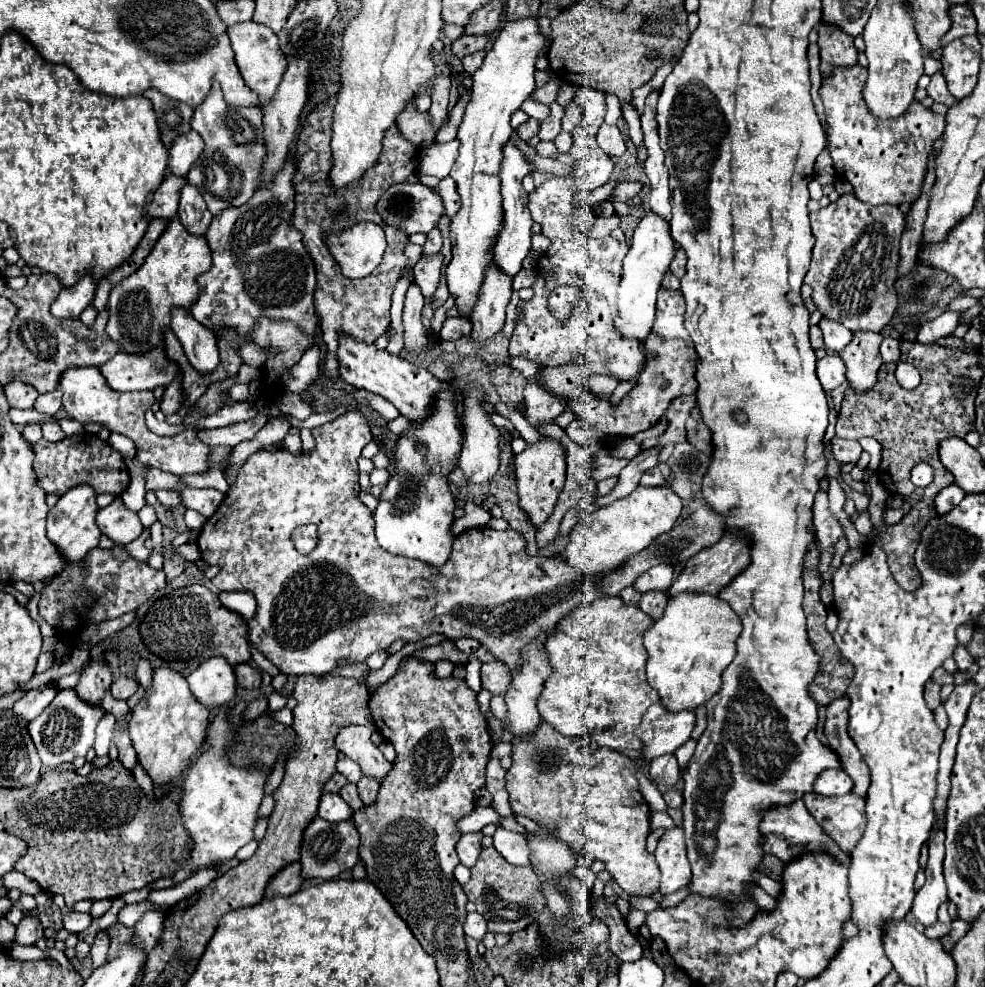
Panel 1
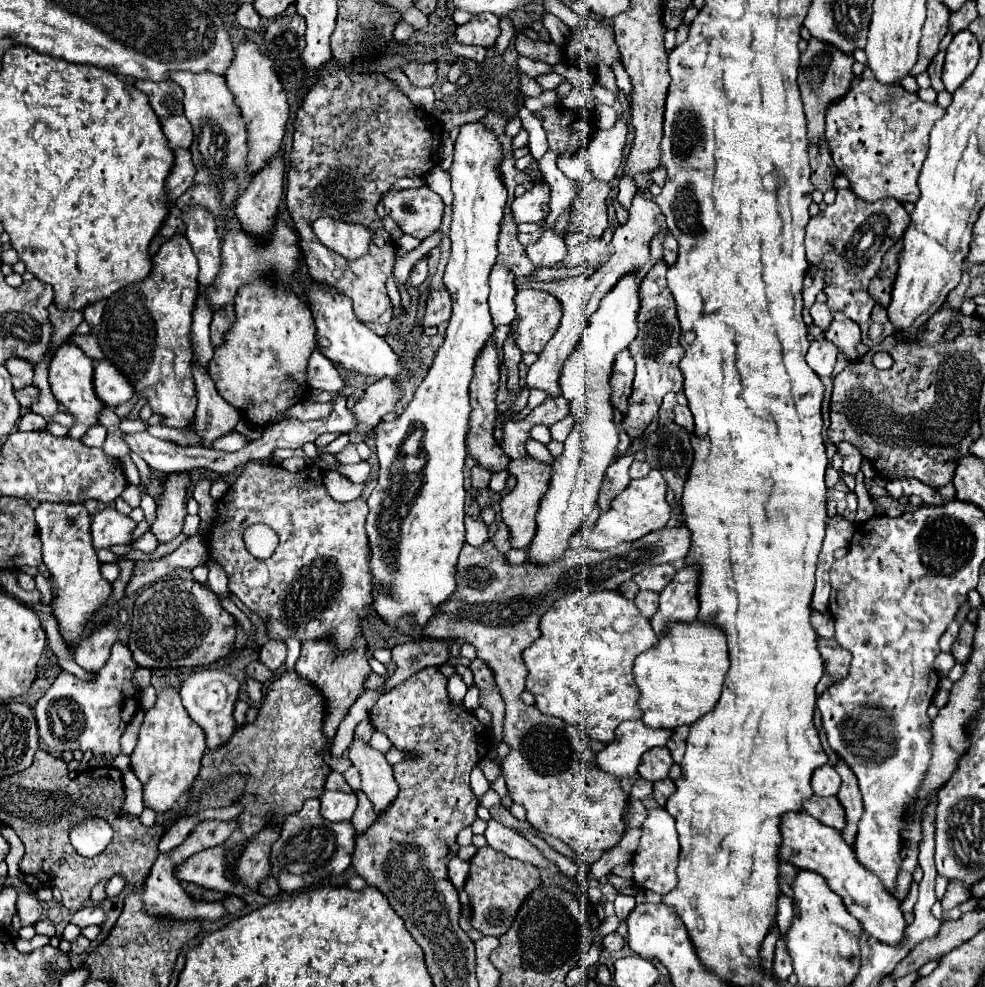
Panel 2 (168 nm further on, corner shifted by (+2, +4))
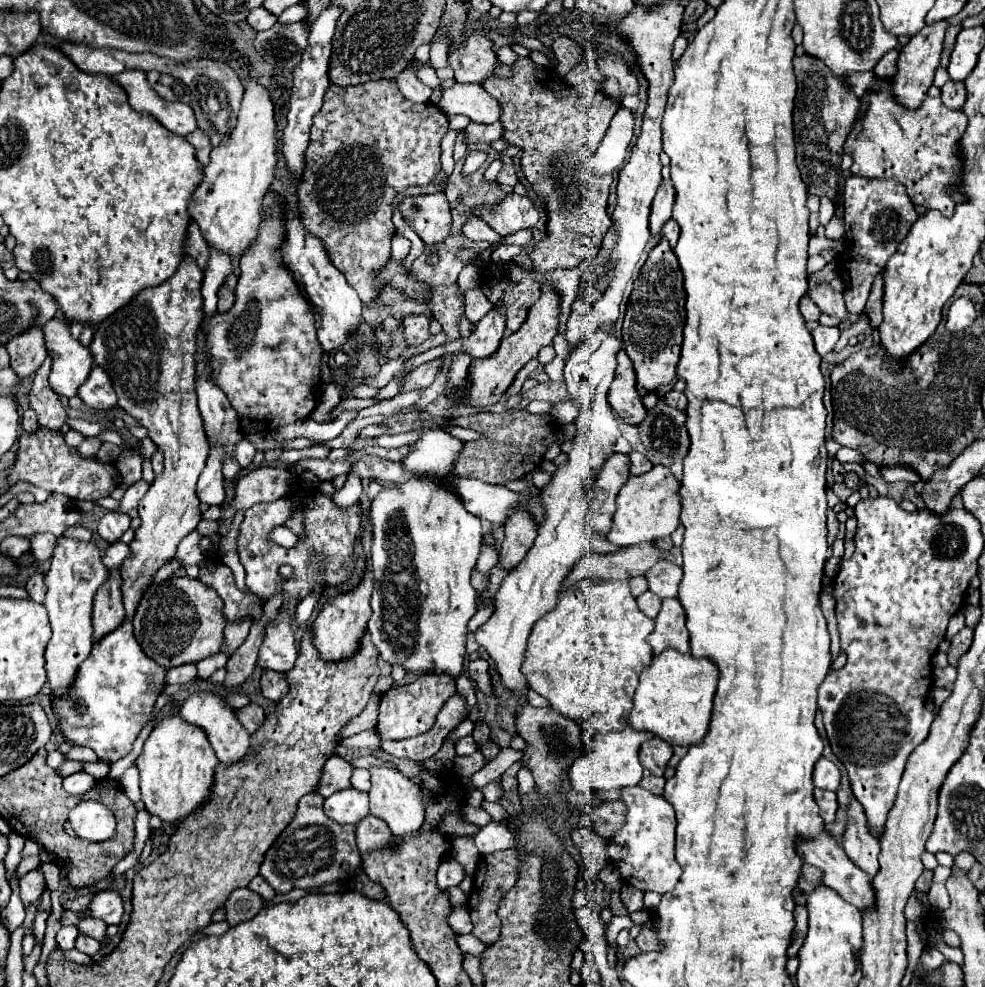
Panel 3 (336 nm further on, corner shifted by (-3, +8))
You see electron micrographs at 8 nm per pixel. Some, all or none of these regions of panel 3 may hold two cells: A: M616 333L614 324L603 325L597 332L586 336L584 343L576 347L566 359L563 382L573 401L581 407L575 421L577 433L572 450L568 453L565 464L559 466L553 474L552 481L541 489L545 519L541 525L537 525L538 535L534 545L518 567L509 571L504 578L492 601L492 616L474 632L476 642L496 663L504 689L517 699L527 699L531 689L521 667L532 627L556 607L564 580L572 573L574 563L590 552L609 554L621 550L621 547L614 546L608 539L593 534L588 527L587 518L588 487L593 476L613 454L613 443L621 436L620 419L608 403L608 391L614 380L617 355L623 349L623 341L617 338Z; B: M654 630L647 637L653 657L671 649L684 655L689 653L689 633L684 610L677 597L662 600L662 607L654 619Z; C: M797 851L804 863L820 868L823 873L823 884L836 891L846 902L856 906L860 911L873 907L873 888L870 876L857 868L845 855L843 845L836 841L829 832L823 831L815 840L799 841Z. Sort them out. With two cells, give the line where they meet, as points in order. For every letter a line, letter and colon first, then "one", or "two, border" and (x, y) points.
A: one
B: one
C: one

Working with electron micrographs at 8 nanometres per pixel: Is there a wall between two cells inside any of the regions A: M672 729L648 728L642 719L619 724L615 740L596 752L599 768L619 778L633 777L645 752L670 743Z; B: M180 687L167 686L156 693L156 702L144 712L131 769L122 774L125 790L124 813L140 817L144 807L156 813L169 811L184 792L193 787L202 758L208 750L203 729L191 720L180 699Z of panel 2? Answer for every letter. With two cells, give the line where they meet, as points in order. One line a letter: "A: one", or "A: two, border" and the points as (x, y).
A: one
B: two, border (131, 768), (142, 783), (142, 802), (144, 806)

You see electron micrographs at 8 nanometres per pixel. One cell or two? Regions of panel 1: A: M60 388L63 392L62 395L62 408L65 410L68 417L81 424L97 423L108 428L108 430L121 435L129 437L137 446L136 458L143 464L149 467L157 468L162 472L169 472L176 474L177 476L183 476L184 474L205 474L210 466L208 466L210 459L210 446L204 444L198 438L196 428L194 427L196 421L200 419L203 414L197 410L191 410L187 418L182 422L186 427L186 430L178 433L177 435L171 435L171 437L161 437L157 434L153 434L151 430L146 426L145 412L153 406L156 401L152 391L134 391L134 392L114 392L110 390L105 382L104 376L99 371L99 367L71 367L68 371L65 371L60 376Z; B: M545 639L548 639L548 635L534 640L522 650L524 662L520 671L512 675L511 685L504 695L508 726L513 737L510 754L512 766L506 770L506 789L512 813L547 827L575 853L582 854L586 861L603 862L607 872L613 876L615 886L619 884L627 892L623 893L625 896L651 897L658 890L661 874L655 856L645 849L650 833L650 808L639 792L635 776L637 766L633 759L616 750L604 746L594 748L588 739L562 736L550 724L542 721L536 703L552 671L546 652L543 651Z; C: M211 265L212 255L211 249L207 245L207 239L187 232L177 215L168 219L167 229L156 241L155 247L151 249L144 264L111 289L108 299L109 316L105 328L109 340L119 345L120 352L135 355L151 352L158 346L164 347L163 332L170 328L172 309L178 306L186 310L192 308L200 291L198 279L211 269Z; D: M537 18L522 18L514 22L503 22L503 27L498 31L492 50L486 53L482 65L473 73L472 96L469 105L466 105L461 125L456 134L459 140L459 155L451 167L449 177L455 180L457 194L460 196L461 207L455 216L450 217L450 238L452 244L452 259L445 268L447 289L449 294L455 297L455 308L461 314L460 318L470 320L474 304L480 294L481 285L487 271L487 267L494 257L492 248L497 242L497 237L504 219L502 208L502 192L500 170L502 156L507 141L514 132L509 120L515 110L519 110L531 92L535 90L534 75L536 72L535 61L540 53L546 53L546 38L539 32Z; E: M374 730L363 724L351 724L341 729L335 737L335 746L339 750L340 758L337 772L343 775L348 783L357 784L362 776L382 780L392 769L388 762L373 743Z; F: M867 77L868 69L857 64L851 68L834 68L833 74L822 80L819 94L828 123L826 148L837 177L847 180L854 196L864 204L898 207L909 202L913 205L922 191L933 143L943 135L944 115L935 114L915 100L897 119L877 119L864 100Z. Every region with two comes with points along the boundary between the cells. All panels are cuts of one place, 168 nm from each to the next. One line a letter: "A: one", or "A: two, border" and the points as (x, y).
A: one
B: two, border (542, 721), (528, 736), (515, 736), (513, 738)
C: one
D: one
E: two, border (340, 755), (343, 754), (349, 757), (360, 768), (363, 775)
F: one

